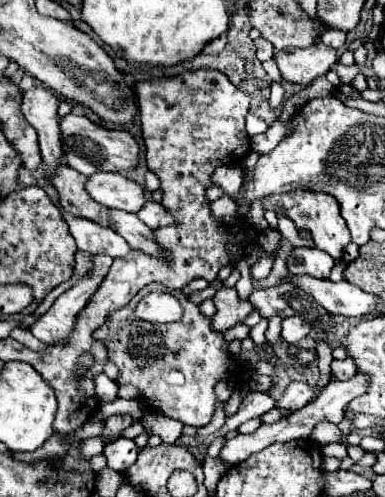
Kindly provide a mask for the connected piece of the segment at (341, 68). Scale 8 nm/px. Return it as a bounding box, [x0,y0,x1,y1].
[337,65,359,85]

